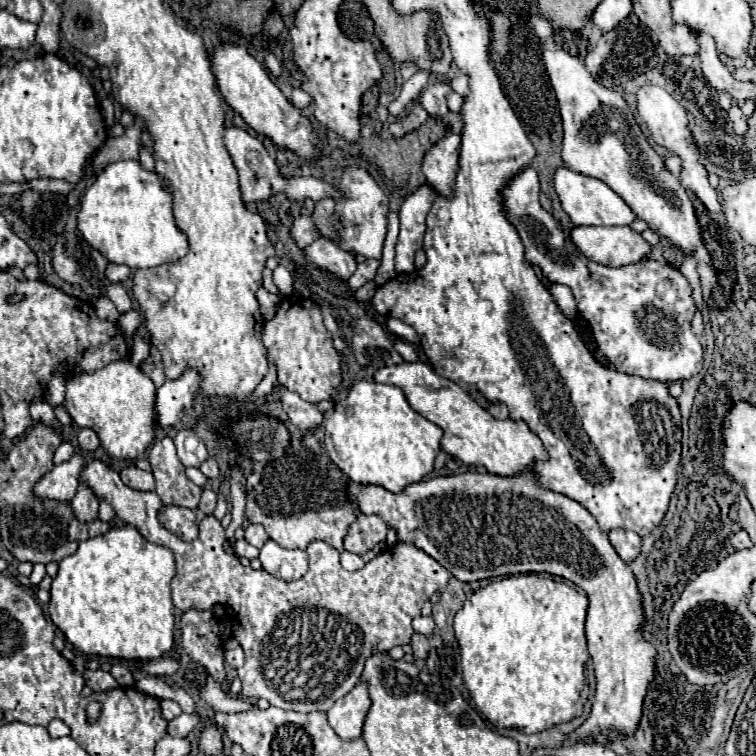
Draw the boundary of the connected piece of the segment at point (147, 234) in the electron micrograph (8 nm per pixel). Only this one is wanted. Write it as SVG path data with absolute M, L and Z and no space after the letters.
M114 162L84 190L76 218L78 230L106 260L126 264L132 270L178 260L188 252L188 240L172 220L170 198L170 190L162 186L154 172L146 172L140 162Z

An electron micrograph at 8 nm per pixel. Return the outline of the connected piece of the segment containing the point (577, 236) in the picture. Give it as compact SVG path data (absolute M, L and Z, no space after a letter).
M576 226L570 238L590 260L604 266L636 264L652 252L642 234L630 226Z

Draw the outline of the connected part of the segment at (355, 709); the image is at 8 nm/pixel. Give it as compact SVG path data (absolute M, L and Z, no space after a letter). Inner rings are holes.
M358 682L344 698L340 698L328 710L328 724L344 740L360 738L370 706L372 706L372 702L370 702L370 694L368 694L368 684Z

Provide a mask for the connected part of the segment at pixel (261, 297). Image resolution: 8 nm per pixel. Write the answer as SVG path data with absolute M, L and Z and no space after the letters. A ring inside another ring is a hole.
M260 288L258 292L256 292L256 298L258 298L258 302L260 302L260 310L264 312L264 318L266 320L272 320L274 318L274 312L276 312L276 308L278 308L278 304L280 304L280 296L278 294L272 294L272 292L268 292L266 288Z

